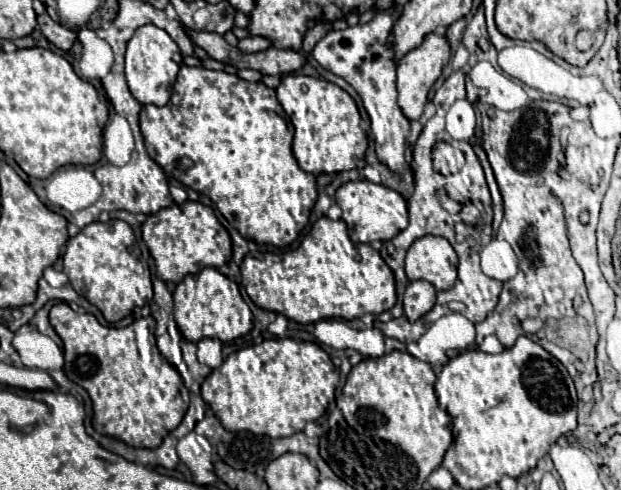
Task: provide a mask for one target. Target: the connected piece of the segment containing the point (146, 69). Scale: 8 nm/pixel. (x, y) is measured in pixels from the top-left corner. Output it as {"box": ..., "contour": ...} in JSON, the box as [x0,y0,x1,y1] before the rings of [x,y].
{"box":[125,25,181,105],"contour":[[[143,25],[135,31],[131,41],[127,43],[127,53],[125,53],[125,75],[129,89],[133,97],[141,105],[167,105],[171,99],[173,83],[181,67],[181,53],[177,43],[169,37],[167,31],[155,27],[155,25]]]}

